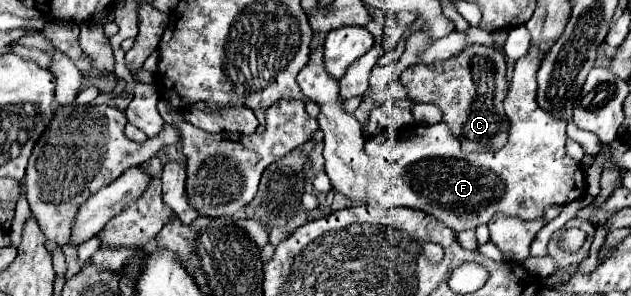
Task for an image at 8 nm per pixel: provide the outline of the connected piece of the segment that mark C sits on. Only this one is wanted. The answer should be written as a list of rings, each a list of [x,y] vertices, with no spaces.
[[[471,45],[457,57],[449,57],[443,63],[411,65],[399,79],[413,103],[431,103],[441,109],[443,123],[459,139],[461,149],[471,153],[499,149],[507,141],[507,115],[503,111],[503,99],[509,91],[509,83],[505,69],[505,55],[499,49]]]

